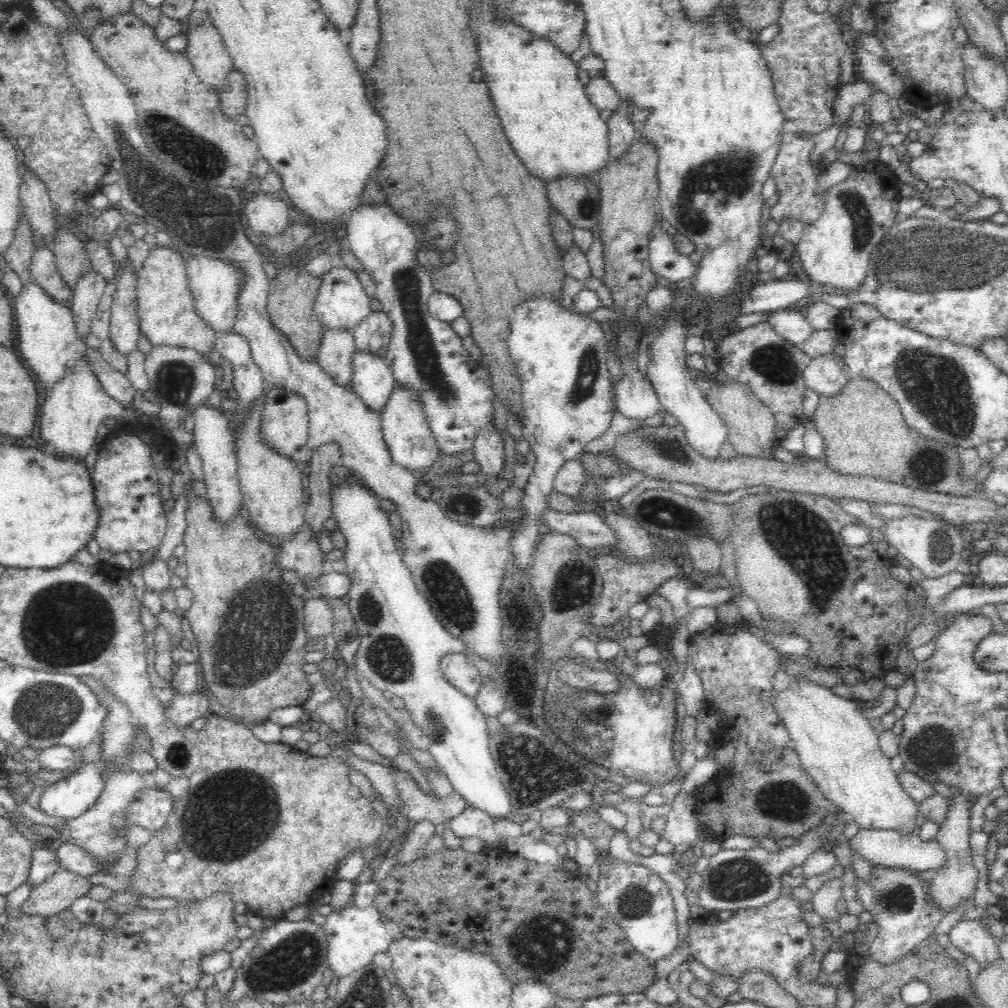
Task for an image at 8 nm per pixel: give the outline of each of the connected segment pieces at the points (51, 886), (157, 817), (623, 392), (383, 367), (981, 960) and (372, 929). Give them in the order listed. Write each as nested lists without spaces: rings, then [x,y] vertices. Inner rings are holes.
[[[62,867],[42,884],[32,887],[20,911],[28,916],[52,916],[70,909],[73,900],[84,896],[92,884]]]
[[[156,786],[146,787],[137,801],[129,806],[127,820],[156,832],[166,824],[175,801],[165,788],[160,790]]]
[[[622,359],[625,376],[613,385],[615,408],[626,418],[643,422],[662,410],[653,384],[642,377],[634,359]]]
[[[355,351],[352,359],[351,388],[368,409],[381,416],[396,383],[384,357]]]
[[[961,920],[948,934],[948,942],[967,957],[978,962],[980,970],[1000,960],[999,945],[982,921]]]
[[[348,904],[340,910],[333,910],[325,918],[323,929],[328,935],[328,968],[340,980],[346,976],[354,975],[358,969],[373,962],[374,956],[388,950],[392,938],[386,931],[384,923],[380,921],[381,912],[375,906],[356,908]]]

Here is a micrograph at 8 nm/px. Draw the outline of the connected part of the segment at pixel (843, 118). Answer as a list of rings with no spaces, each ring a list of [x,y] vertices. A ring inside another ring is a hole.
[[[849,82],[842,84],[833,104],[833,112],[838,124],[849,124],[856,107],[866,104],[874,94],[875,87],[868,82]]]

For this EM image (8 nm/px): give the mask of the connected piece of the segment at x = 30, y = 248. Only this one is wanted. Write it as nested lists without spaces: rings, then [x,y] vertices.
[[[20,214],[15,239],[11,246],[5,250],[4,258],[10,269],[20,277],[22,286],[29,285],[29,282],[32,281],[29,270],[34,251],[35,246],[32,243],[30,225],[28,225],[28,221],[21,218]]]

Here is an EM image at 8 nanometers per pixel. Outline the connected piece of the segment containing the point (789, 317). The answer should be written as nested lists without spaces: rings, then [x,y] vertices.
[[[790,309],[771,311],[766,321],[783,339],[795,347],[802,348],[804,342],[814,332],[811,324],[805,319],[803,311]]]

